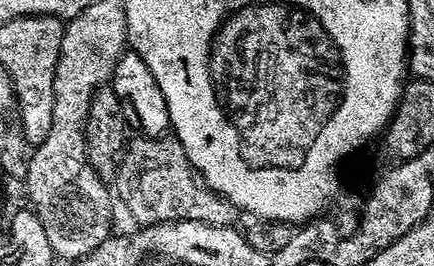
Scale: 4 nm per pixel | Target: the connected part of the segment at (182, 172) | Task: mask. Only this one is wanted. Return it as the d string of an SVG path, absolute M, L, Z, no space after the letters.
M137 135L131 141L119 154L115 197L120 204L121 201L125 204L126 211L138 221L138 226L160 225L162 221L202 221L208 225L228 226L234 224L233 206L199 180L176 136Z

